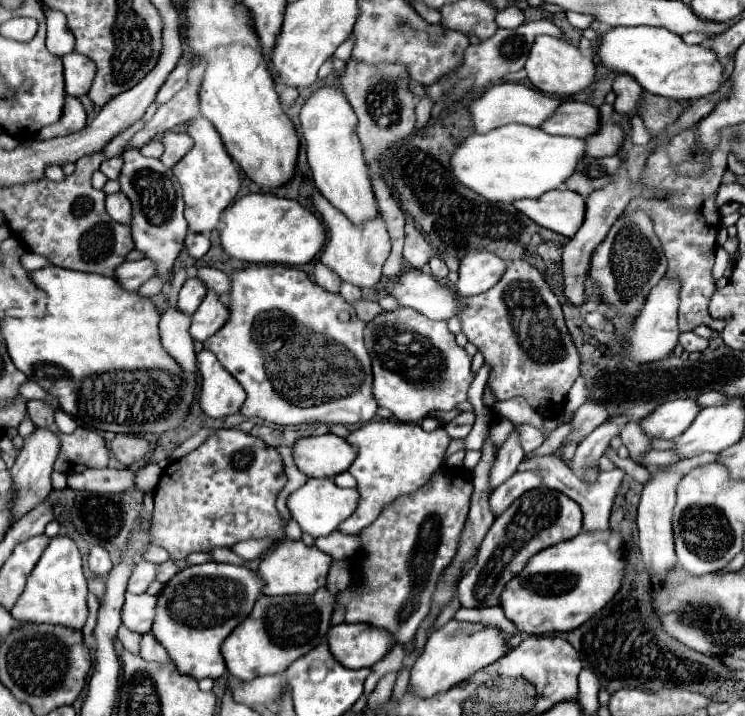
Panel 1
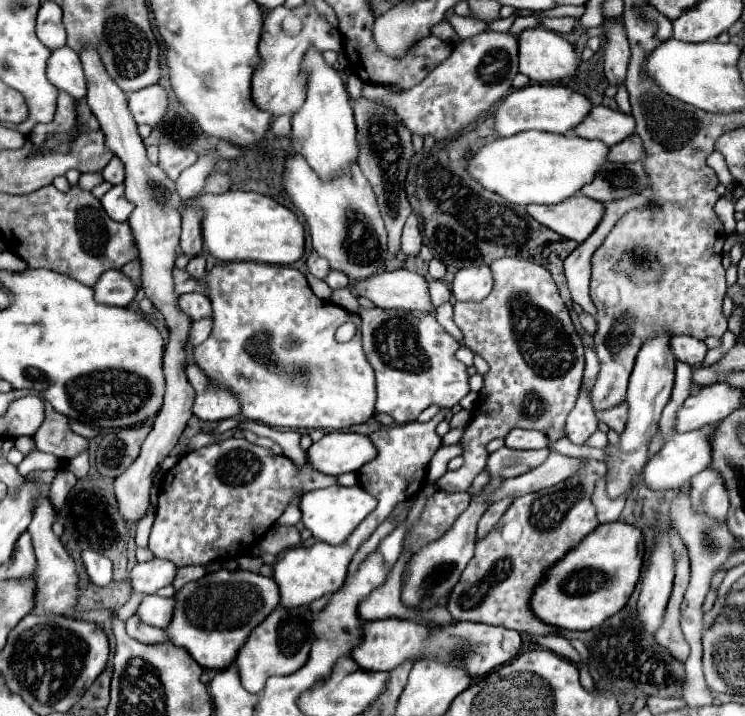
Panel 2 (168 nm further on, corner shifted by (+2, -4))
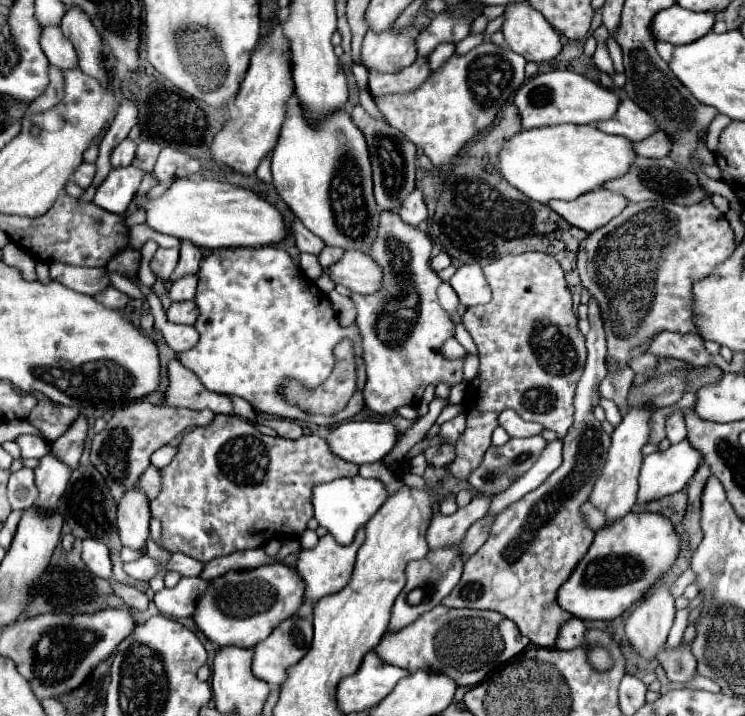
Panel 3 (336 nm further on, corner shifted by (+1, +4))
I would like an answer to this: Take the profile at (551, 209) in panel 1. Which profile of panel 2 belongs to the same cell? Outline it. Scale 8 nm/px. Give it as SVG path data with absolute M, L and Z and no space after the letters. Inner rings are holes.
M579 193L559 205L529 205L527 211L533 219L557 231L565 239L583 243L601 223L605 205Z

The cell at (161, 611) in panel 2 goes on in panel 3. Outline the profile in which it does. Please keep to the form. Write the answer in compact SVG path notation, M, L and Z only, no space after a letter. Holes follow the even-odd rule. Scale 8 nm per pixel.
M182 577L176 587L172 589L164 587L162 591L158 591L154 595L154 605L166 617L172 617L172 619L190 617L194 613L194 607L202 589L206 589L206 581L198 577Z

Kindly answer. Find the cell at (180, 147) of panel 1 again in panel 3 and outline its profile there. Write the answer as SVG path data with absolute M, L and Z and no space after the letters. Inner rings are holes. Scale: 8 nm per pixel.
M164 147L158 161L156 161L156 167L154 167L154 175L160 179L160 181L174 181L178 177L186 177L186 175L192 175L200 169L200 161L184 151L178 151L178 149L172 149L172 147Z

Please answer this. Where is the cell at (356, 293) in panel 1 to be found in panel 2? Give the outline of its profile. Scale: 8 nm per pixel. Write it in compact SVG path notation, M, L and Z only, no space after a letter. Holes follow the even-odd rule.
M329 271L329 275L325 277L325 283L331 289L341 289L341 287L349 287L349 277L345 277L345 273L341 271Z

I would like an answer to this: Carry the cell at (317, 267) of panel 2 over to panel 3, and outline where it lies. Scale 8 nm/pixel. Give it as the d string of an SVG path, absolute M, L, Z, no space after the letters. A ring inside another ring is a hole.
M294 221L292 233L294 233L294 237L296 237L296 247L298 247L302 253L320 255L320 251L324 249L322 239L318 239L314 233L310 233L300 221Z

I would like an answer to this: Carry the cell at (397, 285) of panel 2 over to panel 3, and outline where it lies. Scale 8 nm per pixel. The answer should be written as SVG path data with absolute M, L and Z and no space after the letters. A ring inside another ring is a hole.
M346 251L328 271L334 283L350 287L354 293L378 293L382 289L382 267L362 251Z

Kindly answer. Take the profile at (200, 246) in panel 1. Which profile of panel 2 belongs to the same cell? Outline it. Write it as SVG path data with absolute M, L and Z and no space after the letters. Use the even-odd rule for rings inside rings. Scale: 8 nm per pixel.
M199 255L199 257L189 259L189 263L187 263L187 273L193 275L193 279L203 279L203 277L205 277L205 257Z

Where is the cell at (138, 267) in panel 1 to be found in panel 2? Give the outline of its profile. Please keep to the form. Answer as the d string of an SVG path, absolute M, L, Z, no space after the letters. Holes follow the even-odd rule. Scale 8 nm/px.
M105 271L101 279L95 283L93 291L97 303L115 307L127 307L137 293L133 281L127 279L121 271Z

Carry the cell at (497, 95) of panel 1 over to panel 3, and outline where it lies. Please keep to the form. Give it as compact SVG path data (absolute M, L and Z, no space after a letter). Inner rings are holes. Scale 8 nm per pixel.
M550 71L540 73L532 79L528 79L514 95L514 105L520 113L520 121L524 129L542 127L542 125L556 125L556 123L596 123L600 119L610 119L618 107L618 97L604 89L602 85L596 85L594 81L574 73L574 71Z

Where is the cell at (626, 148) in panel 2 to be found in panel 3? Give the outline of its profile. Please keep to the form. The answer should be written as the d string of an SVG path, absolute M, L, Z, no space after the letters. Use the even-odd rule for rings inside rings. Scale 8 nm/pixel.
M658 131L644 141L634 143L634 151L640 157L666 157L670 151L670 141L666 139L666 135L662 135L662 131Z

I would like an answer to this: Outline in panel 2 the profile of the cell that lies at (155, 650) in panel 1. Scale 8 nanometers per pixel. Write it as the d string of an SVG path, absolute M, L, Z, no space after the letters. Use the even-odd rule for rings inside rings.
M137 615L129 617L127 619L127 633L133 637L133 639L139 639L143 643L161 643L167 639L167 633L163 629L157 629L157 627L149 627L147 623L141 623L137 619Z

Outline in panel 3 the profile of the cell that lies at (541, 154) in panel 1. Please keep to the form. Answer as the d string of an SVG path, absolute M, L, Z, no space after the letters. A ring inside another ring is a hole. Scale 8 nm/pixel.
M546 125L546 127L534 127L534 129L520 131L512 139L508 139L498 153L498 171L512 187L516 187L526 197L538 203L548 203L550 199L570 201L586 191L594 191L602 187L606 179L614 179L622 175L622 171L630 167L634 157L636 155L632 151L632 141L626 137L602 133L592 125Z

